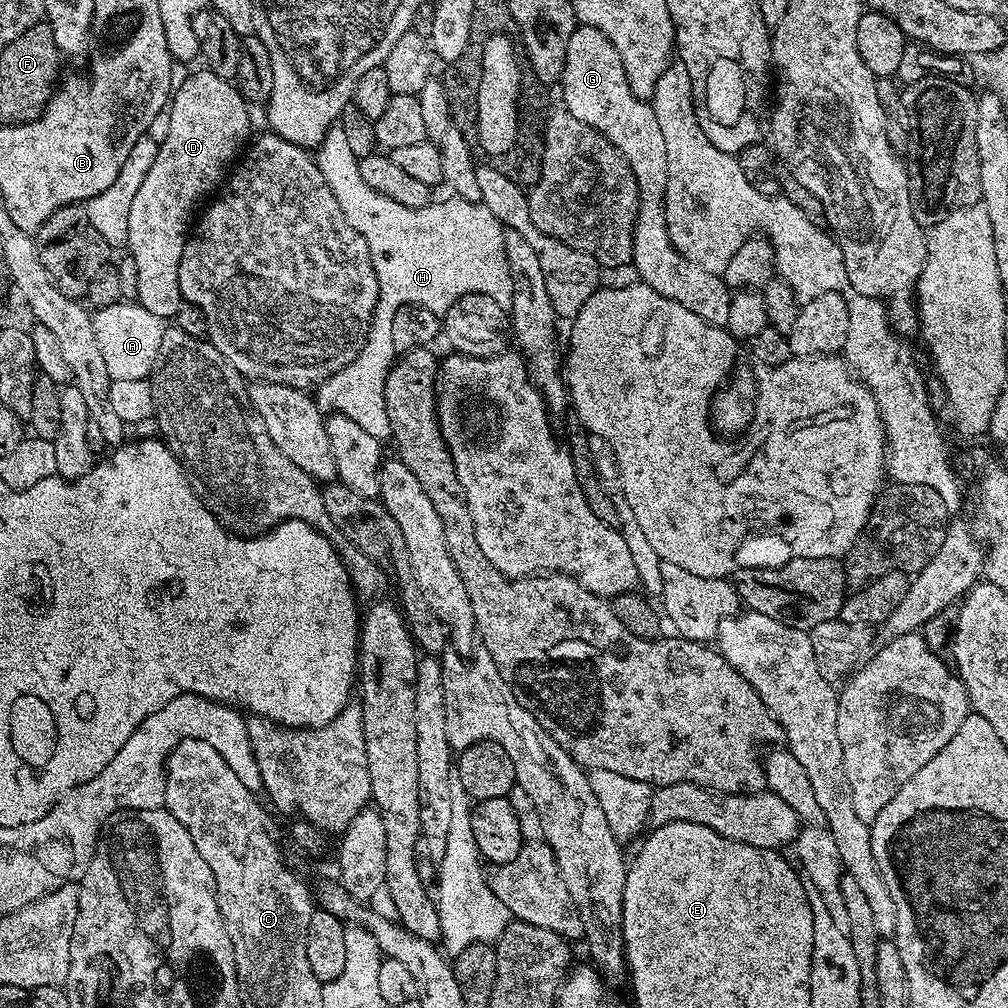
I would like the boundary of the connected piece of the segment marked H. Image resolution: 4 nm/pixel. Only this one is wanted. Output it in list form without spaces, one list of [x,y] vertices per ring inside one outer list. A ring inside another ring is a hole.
[[[339,126],[328,129],[324,141],[315,149],[314,159],[318,170],[322,170],[322,178],[326,178],[326,186],[330,186],[334,198],[338,198],[338,206],[342,206],[342,214],[346,214],[346,222],[350,222],[350,226],[354,226],[354,230],[358,230],[358,234],[366,238],[366,246],[370,246],[370,258],[374,262],[380,291],[372,315],[372,325],[362,350],[354,358],[354,362],[350,362],[319,385],[318,400],[325,409],[332,408],[328,410],[350,418],[350,422],[362,426],[366,434],[383,441],[392,434],[390,418],[386,418],[384,379],[398,356],[390,338],[390,326],[394,322],[394,314],[403,304],[417,304],[431,312],[443,314],[450,310],[450,306],[454,306],[454,302],[458,302],[458,298],[470,294],[489,296],[494,298],[494,302],[498,302],[498,306],[506,310],[511,309],[514,282],[510,278],[510,266],[506,262],[504,249],[506,229],[498,218],[494,218],[494,214],[490,214],[487,206],[474,200],[451,198],[452,200],[438,201],[437,199],[435,202],[429,202],[424,208],[407,208],[398,206],[398,202],[370,190],[370,186],[362,182],[360,161],[350,151],[350,146],[346,143],[346,133]]]

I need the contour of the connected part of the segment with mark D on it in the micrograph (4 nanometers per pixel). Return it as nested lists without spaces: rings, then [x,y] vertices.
[[[193,71],[178,92],[171,95],[166,109],[169,114],[168,125],[158,140],[160,149],[146,178],[142,178],[142,186],[138,186],[138,194],[134,194],[134,202],[130,206],[130,230],[126,248],[138,266],[136,300],[146,310],[150,310],[150,314],[165,318],[175,317],[182,303],[178,266],[182,262],[184,244],[190,235],[190,225],[201,207],[200,199],[208,195],[211,197],[223,185],[238,153],[249,143],[254,132],[248,116],[250,106],[240,95],[235,83],[218,78],[218,74],[210,71],[199,71]]]

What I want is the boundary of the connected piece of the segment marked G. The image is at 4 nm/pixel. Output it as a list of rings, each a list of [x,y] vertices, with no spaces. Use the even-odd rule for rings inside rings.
[[[580,24],[574,34],[570,34],[570,46],[566,54],[566,66],[562,77],[564,84],[563,107],[574,118],[582,118],[594,126],[626,158],[634,178],[638,182],[640,209],[636,215],[636,229],[632,235],[631,267],[643,283],[648,284],[658,294],[694,310],[698,318],[710,322],[719,328],[725,327],[730,318],[730,302],[734,292],[724,283],[723,275],[702,270],[694,262],[687,260],[668,237],[666,218],[664,217],[664,195],[668,171],[666,170],[666,142],[662,139],[662,126],[654,118],[651,103],[639,100],[630,88],[626,70],[618,50],[602,34],[590,26]],[[644,228],[652,228],[644,232]]]

